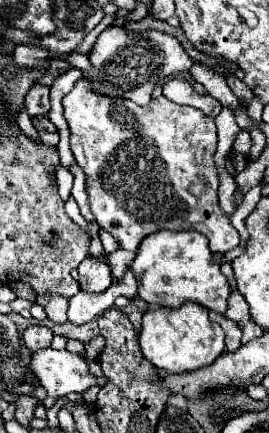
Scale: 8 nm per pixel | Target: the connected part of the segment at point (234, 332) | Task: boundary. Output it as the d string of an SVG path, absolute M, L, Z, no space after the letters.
M210 313L210 319L216 321L224 333L226 333L226 351L236 351L240 343L240 337L242 337L242 331L240 327L234 323L234 321L228 321L224 315L218 315L218 313Z

